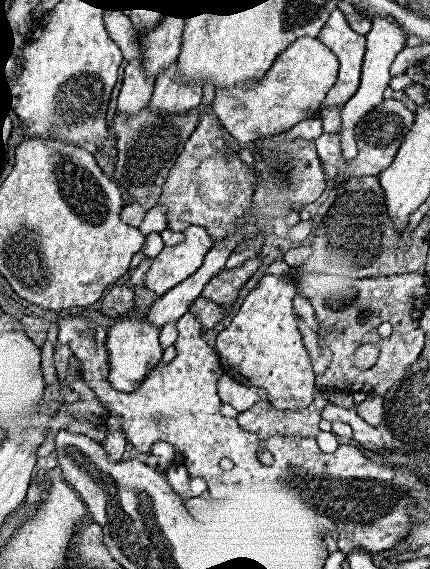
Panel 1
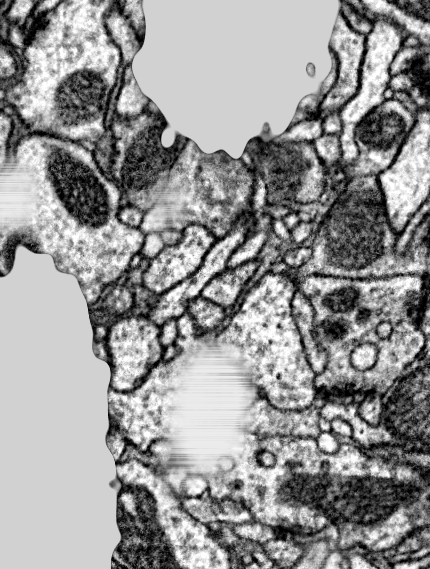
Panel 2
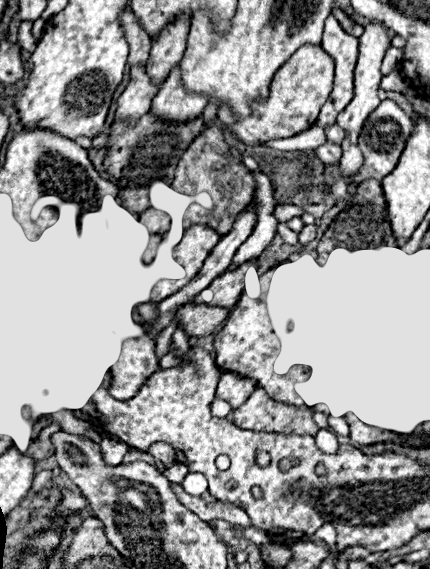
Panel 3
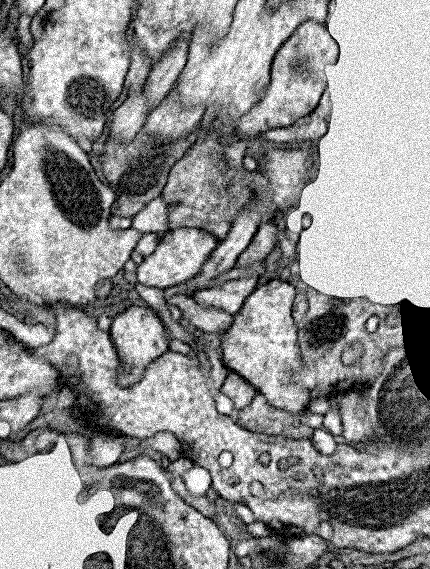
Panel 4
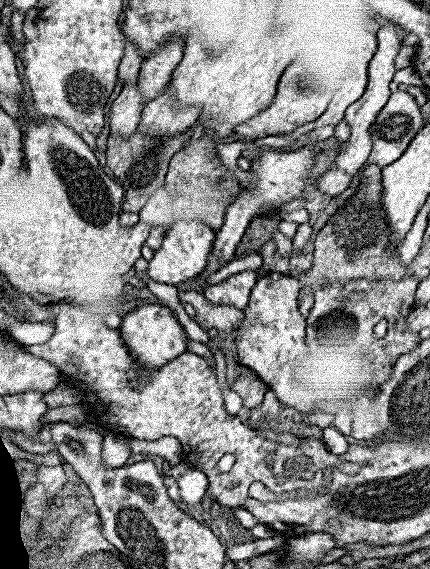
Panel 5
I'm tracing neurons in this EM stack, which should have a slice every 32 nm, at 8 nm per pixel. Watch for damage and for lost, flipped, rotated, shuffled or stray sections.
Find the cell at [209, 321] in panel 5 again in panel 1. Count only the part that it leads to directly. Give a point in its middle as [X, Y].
[209, 315]

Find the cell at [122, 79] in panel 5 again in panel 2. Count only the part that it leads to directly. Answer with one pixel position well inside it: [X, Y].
[122, 34]

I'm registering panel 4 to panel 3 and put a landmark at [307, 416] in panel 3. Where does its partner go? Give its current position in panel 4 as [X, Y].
[304, 420]

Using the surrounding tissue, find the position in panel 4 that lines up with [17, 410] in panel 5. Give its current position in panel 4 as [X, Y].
[8, 416]

